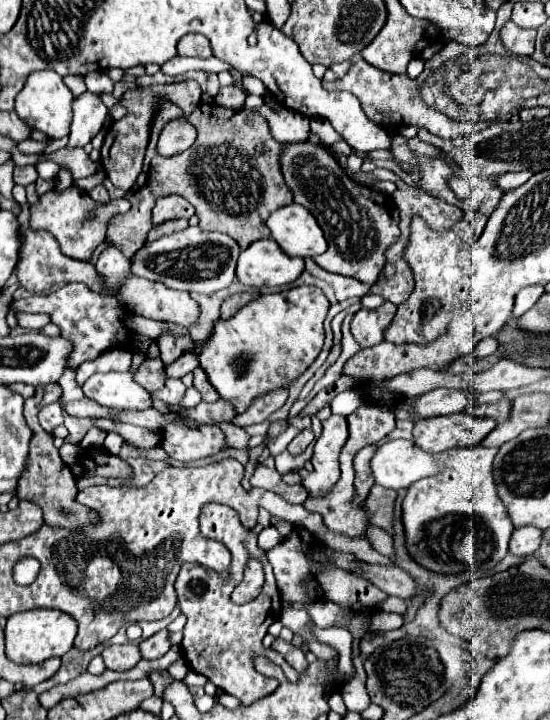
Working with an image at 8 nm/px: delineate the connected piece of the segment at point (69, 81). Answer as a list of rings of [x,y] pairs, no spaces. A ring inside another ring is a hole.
[[[70,75],[70,77],[64,77],[64,83],[68,85],[68,89],[72,91],[74,97],[80,97],[80,95],[86,91],[84,77],[74,77],[74,75]]]

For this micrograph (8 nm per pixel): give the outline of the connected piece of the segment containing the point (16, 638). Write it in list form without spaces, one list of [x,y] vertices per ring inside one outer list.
[[[30,609],[24,613],[14,613],[6,623],[6,655],[14,663],[42,663],[50,657],[62,657],[74,645],[76,619],[58,609]]]

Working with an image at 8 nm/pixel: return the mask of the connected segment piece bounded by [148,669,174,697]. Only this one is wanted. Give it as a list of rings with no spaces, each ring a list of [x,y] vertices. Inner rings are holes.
[[[160,669],[160,671],[152,671],[150,675],[148,675],[148,679],[152,681],[152,685],[154,685],[154,689],[156,689],[156,695],[164,695],[164,689],[174,681],[174,677],[166,671],[166,669]]]

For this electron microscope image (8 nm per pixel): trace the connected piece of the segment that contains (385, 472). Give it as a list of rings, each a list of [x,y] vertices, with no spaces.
[[[394,439],[378,447],[372,457],[372,473],[378,485],[390,489],[406,489],[418,479],[442,471],[438,455],[422,451],[414,441]]]

